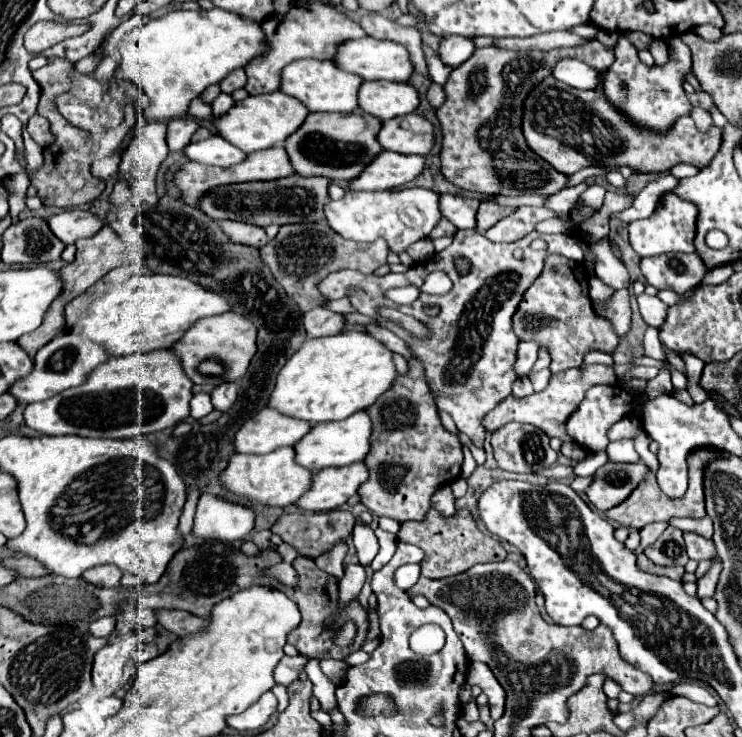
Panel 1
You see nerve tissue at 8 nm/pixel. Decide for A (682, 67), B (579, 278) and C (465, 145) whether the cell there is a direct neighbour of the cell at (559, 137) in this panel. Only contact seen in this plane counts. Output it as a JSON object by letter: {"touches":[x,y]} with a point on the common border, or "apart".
{"A":{"touches":[640,123]},"B":"apart","C":{"touches":[525,136]}}

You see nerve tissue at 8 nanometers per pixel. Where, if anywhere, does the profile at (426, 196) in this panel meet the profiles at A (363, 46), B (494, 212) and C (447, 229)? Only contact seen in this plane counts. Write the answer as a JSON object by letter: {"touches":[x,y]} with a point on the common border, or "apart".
{"A":"apart","B":"apart","C":{"touches":[435,227]}}

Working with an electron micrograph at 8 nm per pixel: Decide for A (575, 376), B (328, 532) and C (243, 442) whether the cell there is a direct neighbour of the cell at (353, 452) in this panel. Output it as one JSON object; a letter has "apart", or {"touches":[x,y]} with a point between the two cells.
{"A":"apart","B":"apart","C":{"touches":[303,436]}}

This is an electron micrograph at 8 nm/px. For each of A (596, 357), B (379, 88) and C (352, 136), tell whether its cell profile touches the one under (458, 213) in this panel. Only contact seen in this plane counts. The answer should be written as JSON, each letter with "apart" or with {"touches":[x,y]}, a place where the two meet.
{"A":"apart","B":"apart","C":"apart"}

